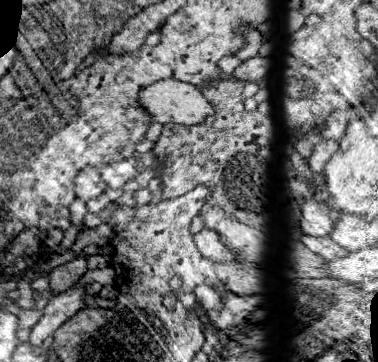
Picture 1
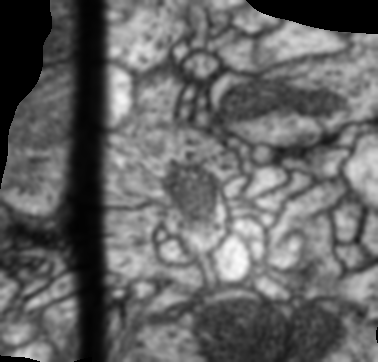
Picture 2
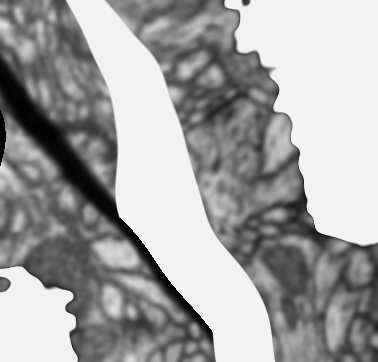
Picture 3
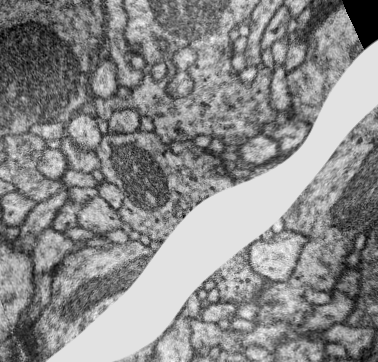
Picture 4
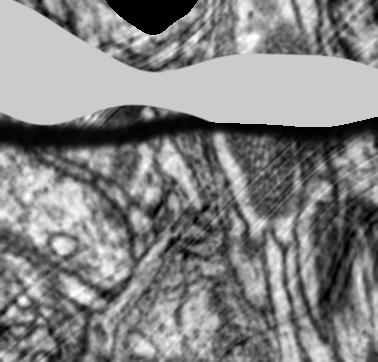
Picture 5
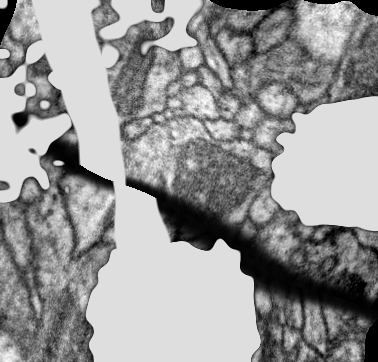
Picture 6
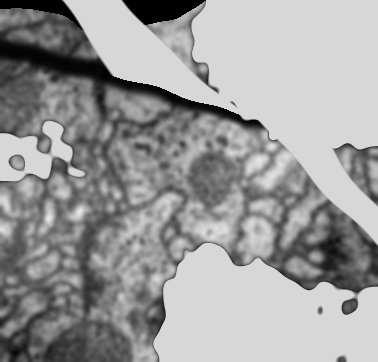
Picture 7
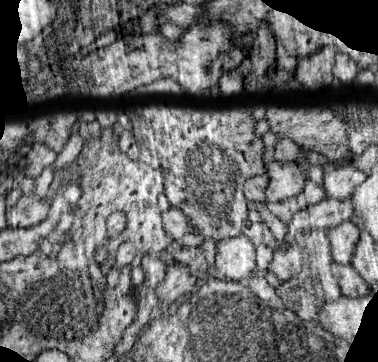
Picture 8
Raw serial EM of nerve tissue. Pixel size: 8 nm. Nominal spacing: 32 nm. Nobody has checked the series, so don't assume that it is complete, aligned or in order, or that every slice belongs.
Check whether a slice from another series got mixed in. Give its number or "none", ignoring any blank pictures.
5

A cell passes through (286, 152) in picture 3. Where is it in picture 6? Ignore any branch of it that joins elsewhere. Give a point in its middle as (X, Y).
(90, 195)

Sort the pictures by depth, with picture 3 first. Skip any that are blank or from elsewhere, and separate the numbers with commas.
3, 7, 1, 2, 8, 4, 6

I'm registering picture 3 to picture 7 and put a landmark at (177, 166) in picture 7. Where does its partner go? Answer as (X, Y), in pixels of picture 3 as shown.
(210, 181)

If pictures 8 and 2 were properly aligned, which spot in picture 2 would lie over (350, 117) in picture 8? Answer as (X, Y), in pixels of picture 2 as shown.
(320, 109)

